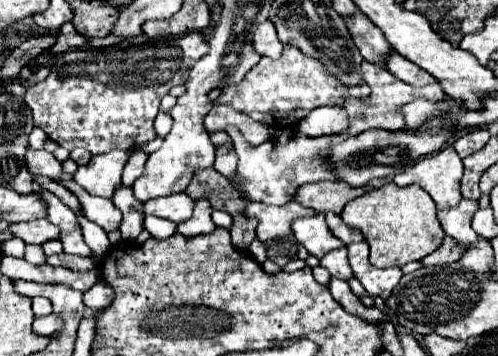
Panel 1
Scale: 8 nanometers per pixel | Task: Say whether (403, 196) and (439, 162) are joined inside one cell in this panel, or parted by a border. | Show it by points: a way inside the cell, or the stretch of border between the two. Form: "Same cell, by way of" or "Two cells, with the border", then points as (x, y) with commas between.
Two cells, with the border (390, 181), (400, 187), (413, 184), (420, 185), (426, 193), (430, 194), (437, 210)

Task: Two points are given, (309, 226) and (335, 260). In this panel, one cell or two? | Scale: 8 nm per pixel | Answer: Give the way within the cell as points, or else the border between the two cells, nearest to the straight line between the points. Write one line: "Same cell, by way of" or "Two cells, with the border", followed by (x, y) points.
Two cells, with the border (319, 260), (322, 259), (324, 255), (327, 255), (330, 251), (335, 251), (336, 249), (341, 249), (345, 246)

